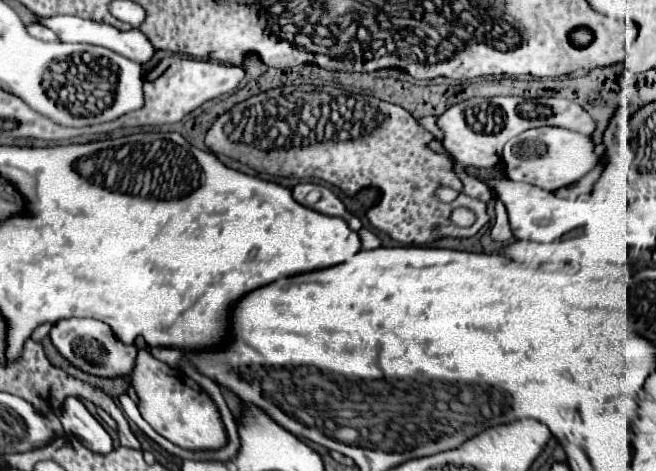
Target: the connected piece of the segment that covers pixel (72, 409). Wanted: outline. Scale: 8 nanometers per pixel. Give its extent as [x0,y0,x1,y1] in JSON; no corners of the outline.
[58,396,112,454]

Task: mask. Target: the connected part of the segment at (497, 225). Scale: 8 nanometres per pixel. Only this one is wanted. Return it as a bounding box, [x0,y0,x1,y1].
[490,200,514,242]

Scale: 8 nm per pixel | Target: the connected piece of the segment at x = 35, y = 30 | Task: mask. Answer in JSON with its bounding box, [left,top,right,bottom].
[27,22,59,41]

